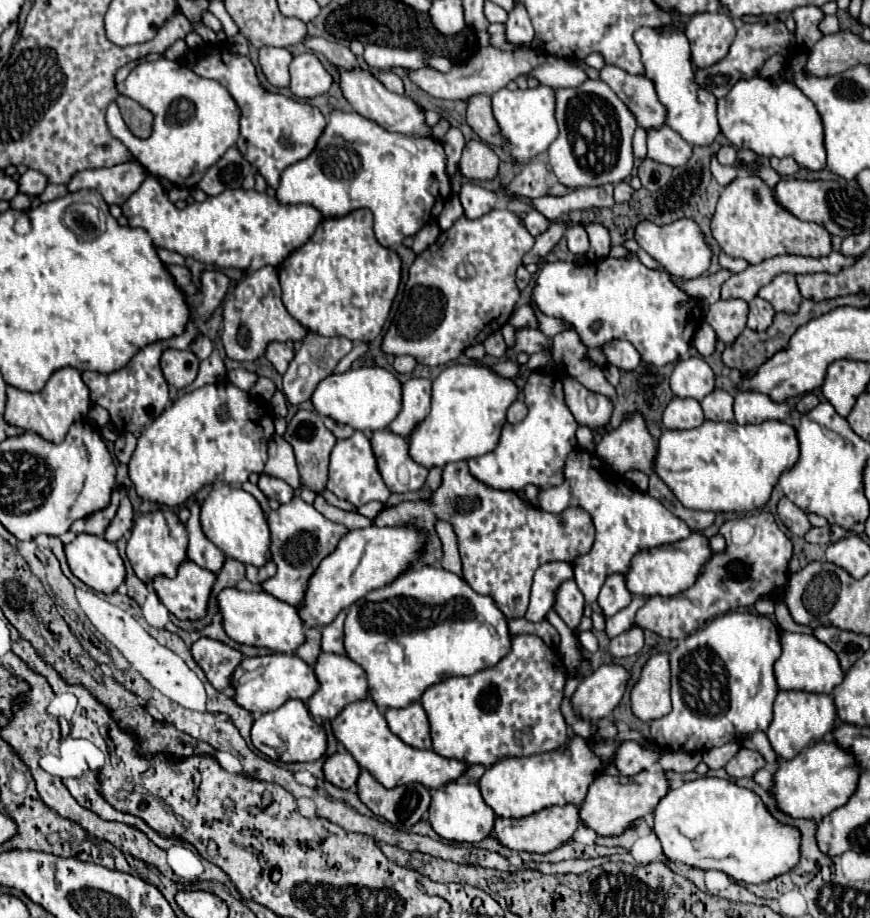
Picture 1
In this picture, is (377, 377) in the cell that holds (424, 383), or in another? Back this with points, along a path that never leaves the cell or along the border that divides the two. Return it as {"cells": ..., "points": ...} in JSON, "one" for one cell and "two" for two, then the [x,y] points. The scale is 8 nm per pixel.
{"cells":"two","points":[[389,429],[390,424],[396,419],[396,416],[398,416],[399,411],[401,411],[402,409],[403,384]]}

